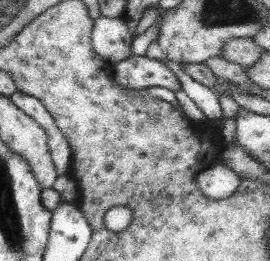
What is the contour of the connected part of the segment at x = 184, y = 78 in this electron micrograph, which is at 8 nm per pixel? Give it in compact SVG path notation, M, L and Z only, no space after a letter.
M162 60L161 63L176 76L183 93L200 109L200 112L208 121L222 119L218 97L212 88L208 89L208 87L192 79L192 77L184 73L182 65L177 64L175 61Z

